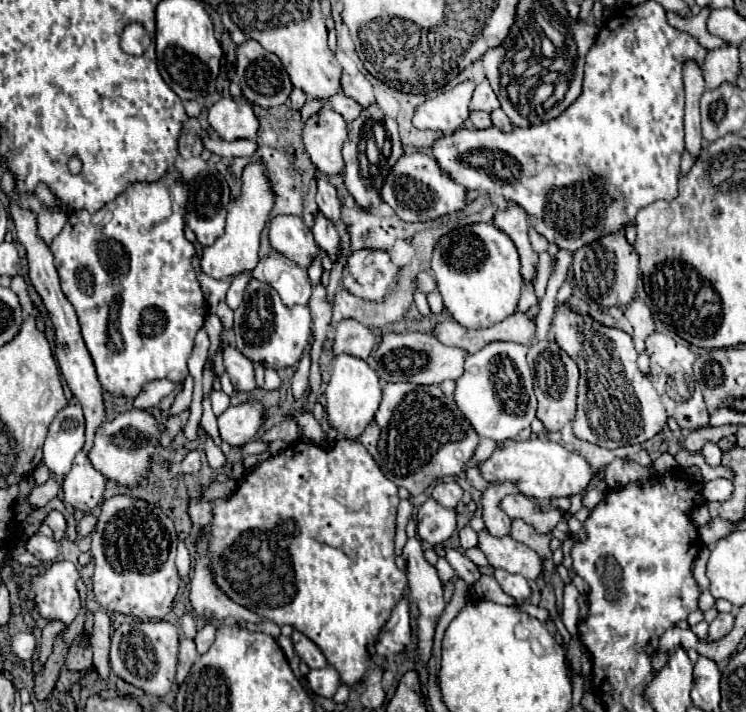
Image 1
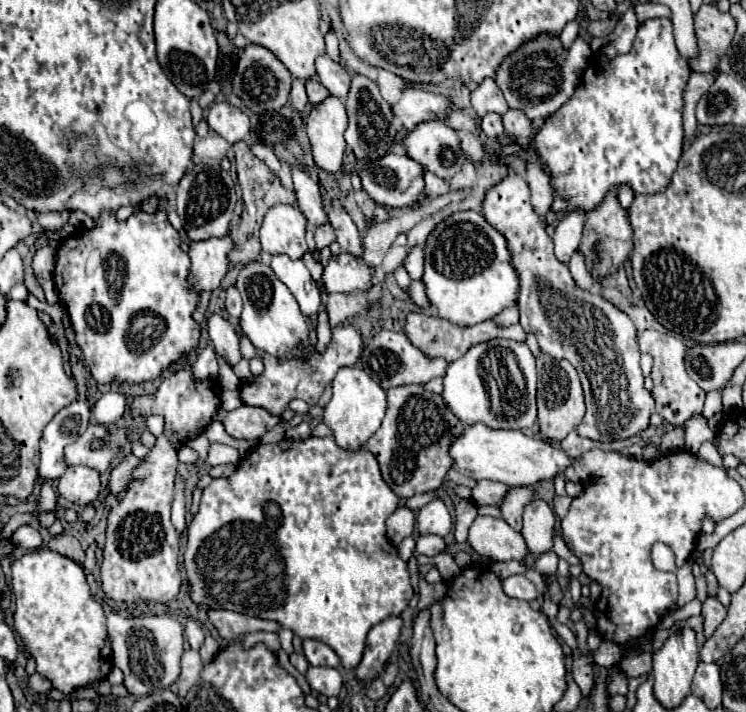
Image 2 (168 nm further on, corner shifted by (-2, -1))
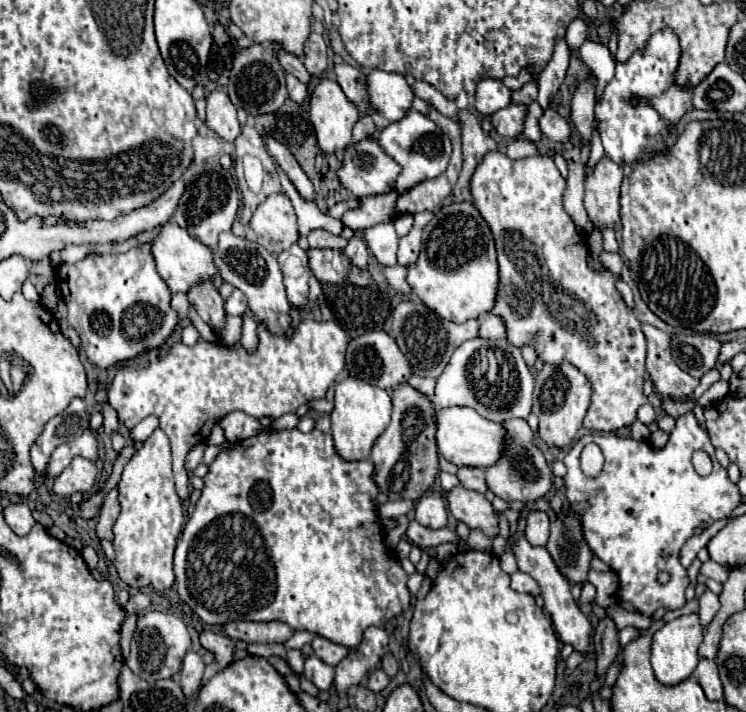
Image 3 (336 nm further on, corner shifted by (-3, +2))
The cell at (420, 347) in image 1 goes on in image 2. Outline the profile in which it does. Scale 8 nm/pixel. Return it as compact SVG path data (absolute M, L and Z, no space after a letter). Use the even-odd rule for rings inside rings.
M389 329L379 331L371 339L371 343L365 347L363 365L365 365L365 371L369 371L369 375L373 377L373 381L377 381L385 391L389 387L401 387L401 385L411 385L411 383L425 385L435 377L443 377L449 367L445 359L425 355L419 347L411 343L411 339L405 333L389 331Z

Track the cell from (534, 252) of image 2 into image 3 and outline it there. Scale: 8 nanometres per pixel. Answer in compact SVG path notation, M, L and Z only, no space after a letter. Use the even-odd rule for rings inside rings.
M488 152L476 166L470 178L470 194L476 210L482 214L492 230L498 254L498 292L490 314L500 316L506 326L506 340L512 346L530 346L546 364L558 366L568 362L576 366L592 384L592 402L584 418L584 428L598 432L614 432L630 426L636 420L636 410L648 402L642 394L646 336L642 334L640 320L624 304L616 290L618 274L610 270L594 270L588 264L588 236L574 224L562 206L566 178L558 172L548 156L530 156L510 160L504 152Z

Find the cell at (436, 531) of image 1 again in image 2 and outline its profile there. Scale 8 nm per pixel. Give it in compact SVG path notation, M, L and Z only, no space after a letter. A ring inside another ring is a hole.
M441 499L427 503L417 515L417 529L421 535L439 535L445 537L453 527L453 519L447 511L447 505Z

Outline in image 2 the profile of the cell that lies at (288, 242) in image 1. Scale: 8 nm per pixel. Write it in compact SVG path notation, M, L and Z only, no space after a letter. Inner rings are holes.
M293 205L271 207L261 225L261 247L265 253L285 253L301 259L307 253L305 243L307 219Z

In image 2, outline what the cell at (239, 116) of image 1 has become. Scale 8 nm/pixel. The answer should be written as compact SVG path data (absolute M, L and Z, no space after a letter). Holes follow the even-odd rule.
M219 101L211 105L207 113L207 123L215 133L219 133L231 145L247 139L251 133L249 117L241 109L229 105L227 101Z

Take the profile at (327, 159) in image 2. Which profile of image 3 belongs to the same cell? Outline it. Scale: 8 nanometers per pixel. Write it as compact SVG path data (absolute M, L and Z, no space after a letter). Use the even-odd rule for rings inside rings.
M322 78L310 96L310 120L320 148L326 154L344 150L352 140L352 126L360 118L334 78Z

